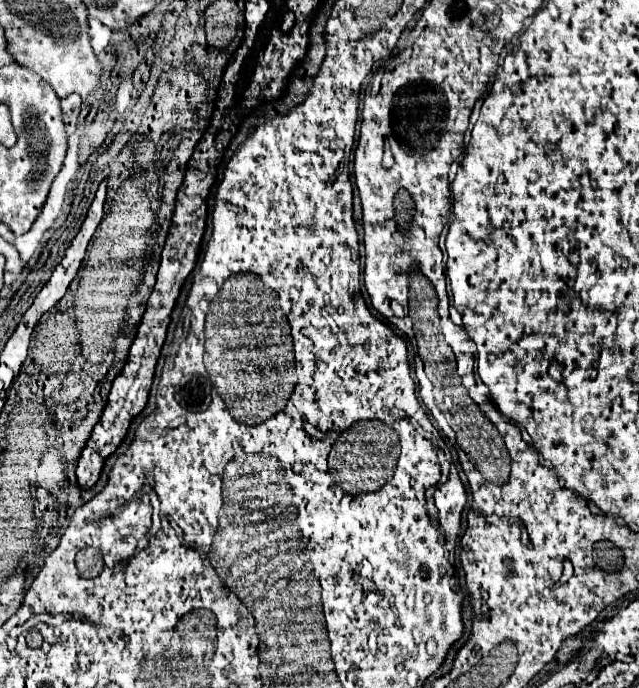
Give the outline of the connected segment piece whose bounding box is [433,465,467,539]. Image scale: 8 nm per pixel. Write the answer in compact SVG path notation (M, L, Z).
M451 465L449 481L445 485L437 487L433 499L435 499L435 505L439 509L437 529L441 533L445 533L445 539L447 539L447 533L457 533L457 537L459 537L461 513L467 505L467 491L465 491L465 485L461 483L457 469L453 465Z

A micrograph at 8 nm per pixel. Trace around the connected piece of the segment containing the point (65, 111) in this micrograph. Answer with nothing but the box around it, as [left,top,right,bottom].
[60,93,82,135]

